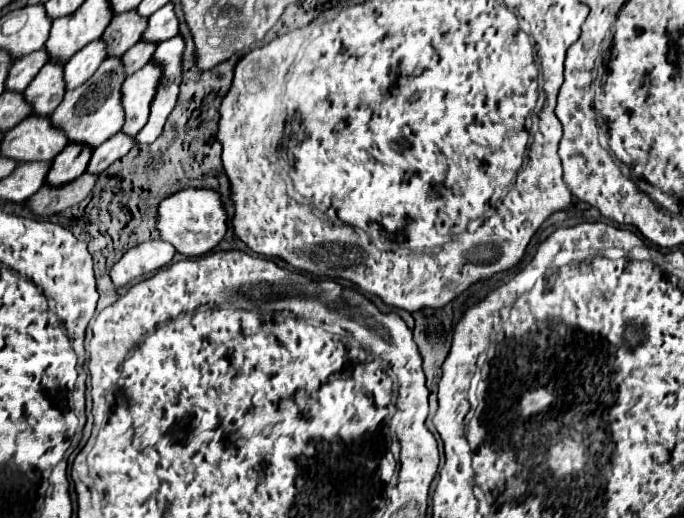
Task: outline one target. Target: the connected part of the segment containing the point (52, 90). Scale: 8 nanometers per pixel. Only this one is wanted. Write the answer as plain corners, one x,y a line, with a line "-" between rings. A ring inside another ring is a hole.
47,63
23,91
25,101
33,107
33,115
43,115
43,117
51,115
51,109
59,105
63,95
65,95
63,67
51,63

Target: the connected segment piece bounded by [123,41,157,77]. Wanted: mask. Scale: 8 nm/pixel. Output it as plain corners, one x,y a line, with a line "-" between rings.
139,41
137,45
133,45
133,47
123,55
123,67
127,69
127,77
129,77
131,73
135,73
139,67
143,67
143,65
149,63
155,47
157,47
157,45
153,45
153,43

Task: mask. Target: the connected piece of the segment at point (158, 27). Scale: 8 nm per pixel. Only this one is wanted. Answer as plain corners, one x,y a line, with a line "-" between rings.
167,3
165,7
161,7
159,11
155,11
149,17
147,29
145,29
141,39
161,43
161,41
167,41
167,39
175,37
177,33
179,33
179,27
177,27
177,17
173,13
173,5

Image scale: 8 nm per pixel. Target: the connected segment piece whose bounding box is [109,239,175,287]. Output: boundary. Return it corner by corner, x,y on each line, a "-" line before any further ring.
155,239
141,243
133,249
129,249
111,269
111,281
115,287
123,287
131,283
137,277
143,277
143,273
153,273
163,269
171,263
175,255
175,247
167,241

